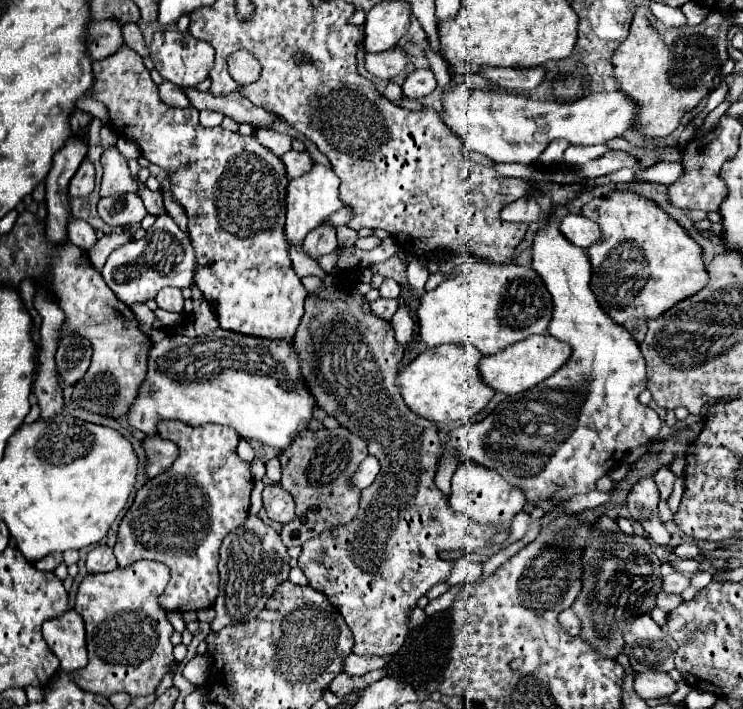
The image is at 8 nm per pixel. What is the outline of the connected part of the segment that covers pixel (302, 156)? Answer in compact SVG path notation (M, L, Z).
M290 150L288 154L284 154L284 156L280 156L282 160L284 160L284 164L286 164L286 172L288 172L288 176L290 178L298 178L298 176L302 176L304 172L310 172L312 170L312 156L308 154L308 152L296 152L296 150Z

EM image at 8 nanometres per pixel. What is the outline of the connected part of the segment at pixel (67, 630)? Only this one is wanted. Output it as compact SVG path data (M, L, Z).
M68 610L62 616L50 618L42 624L44 640L50 650L58 656L60 668L64 672L74 672L84 668L86 660L86 640L84 622L76 610Z

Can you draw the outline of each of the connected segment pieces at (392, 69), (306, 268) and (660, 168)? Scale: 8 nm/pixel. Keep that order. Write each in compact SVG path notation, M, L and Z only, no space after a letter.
M394 46L388 52L366 54L366 70L382 80L392 80L398 74L404 74L406 64L408 64L408 52L400 46Z
M290 247L290 259L297 276L302 279L308 275L315 275L320 280L324 280L327 274L322 271L317 262L305 254L300 254Z
M658 162L646 172L638 174L634 180L644 180L644 182L658 182L658 184L674 184L680 176L684 174L684 166L680 162Z

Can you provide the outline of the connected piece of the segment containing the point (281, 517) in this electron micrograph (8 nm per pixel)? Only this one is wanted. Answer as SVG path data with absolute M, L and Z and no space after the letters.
M266 484L264 488L264 510L270 520L286 524L294 516L292 496L278 484Z

